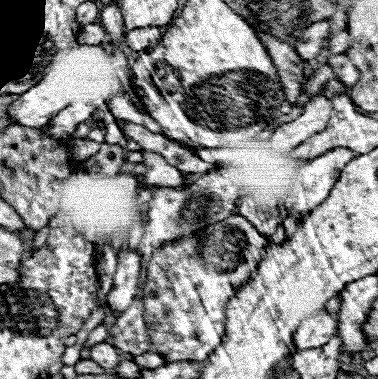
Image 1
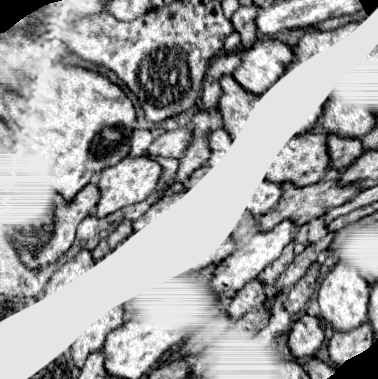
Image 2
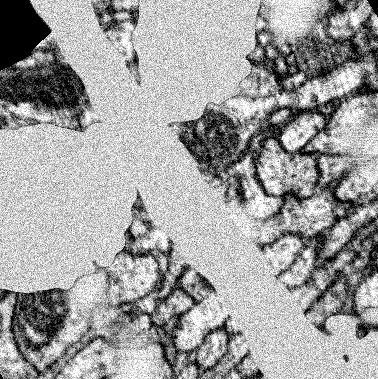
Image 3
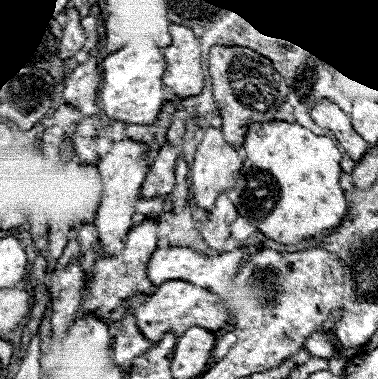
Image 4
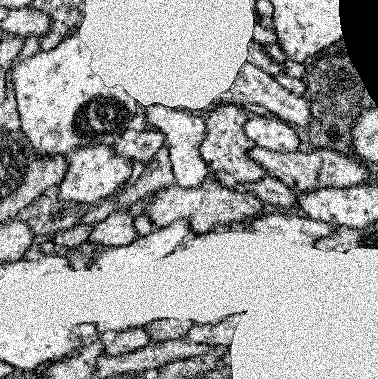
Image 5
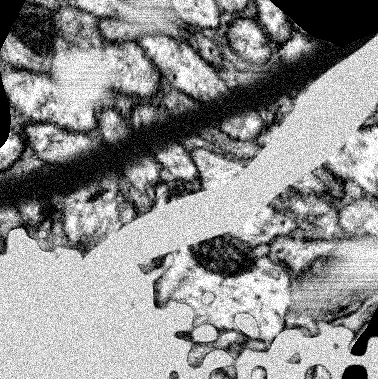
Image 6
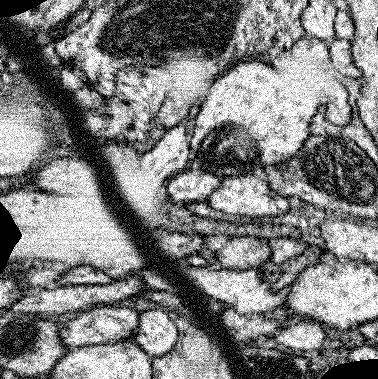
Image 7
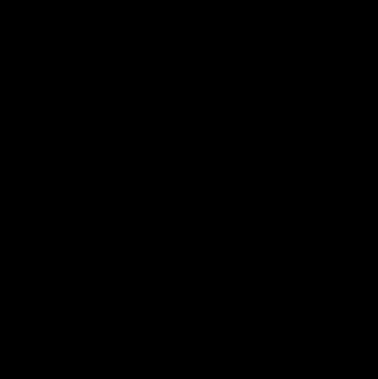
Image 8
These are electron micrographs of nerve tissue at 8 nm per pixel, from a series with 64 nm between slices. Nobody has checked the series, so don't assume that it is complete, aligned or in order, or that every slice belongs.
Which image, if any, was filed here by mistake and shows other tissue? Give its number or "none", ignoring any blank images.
1

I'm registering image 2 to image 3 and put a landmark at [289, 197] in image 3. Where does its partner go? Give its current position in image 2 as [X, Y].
[283, 187]

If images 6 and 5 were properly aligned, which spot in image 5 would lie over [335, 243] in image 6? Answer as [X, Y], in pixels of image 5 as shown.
[15, 209]

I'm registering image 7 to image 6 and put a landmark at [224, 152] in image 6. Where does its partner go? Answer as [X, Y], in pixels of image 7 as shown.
[232, 219]

